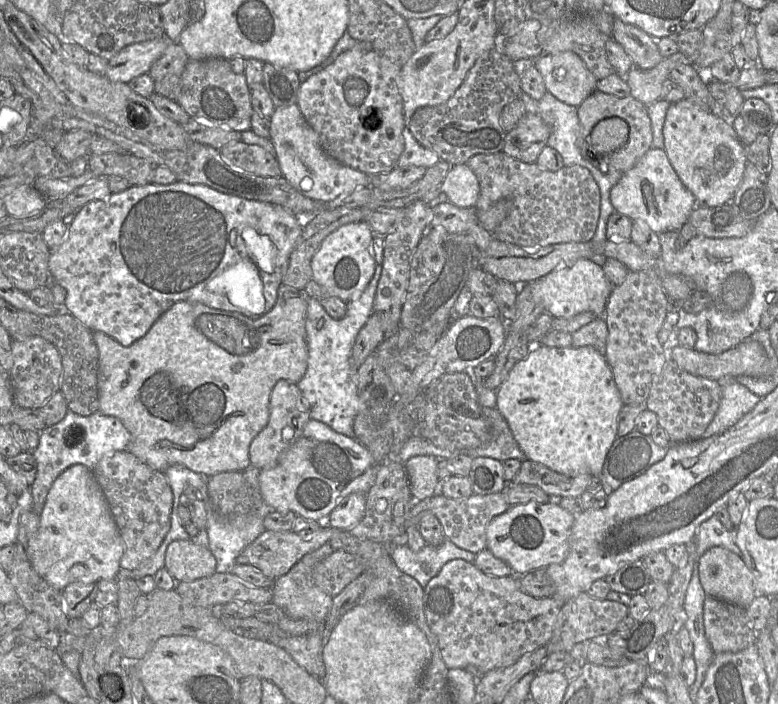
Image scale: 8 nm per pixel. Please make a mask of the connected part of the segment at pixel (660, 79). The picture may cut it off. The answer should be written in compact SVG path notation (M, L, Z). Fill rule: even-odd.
M676 54L662 59L651 69L633 66L624 77L630 88L630 95L648 106L661 99L663 82L669 78L670 71L680 62L689 63L683 54Z

